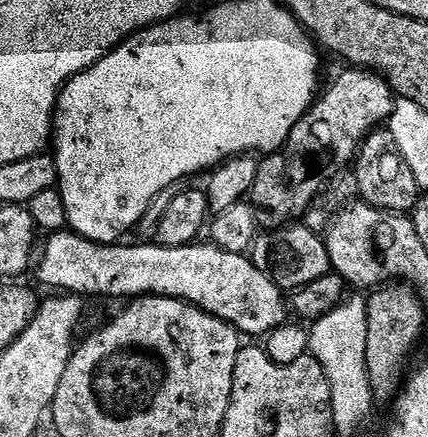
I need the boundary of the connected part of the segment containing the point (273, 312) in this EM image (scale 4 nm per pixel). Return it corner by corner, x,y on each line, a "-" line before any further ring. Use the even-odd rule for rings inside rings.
68,228
50,233
46,238
49,239
42,250
40,247
35,270
37,266
38,280
50,286
53,289
50,291
84,296
86,299
96,294
124,300
144,295
180,298
231,324
245,336
267,336
272,330
286,325
286,295
273,283
271,276
263,276
263,272
255,268
252,257
245,254
227,252
205,240
179,248
96,242
74,234

